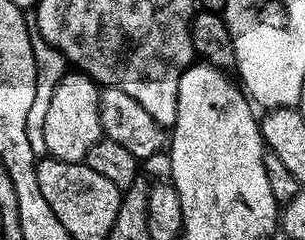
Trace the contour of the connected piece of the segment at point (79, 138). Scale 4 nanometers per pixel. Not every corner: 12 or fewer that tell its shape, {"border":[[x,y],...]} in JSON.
{"border":[[67,70],[44,122],[46,155],[83,162],[104,137],[99,84]]}

